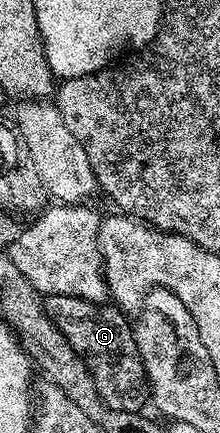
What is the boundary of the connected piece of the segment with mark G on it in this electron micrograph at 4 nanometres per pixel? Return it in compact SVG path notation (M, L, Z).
M48 295L44 302L50 320L62 330L72 349L88 367L102 400L112 409L141 412L150 399L150 382L134 340L131 320L126 320L117 306L89 303L71 295Z

